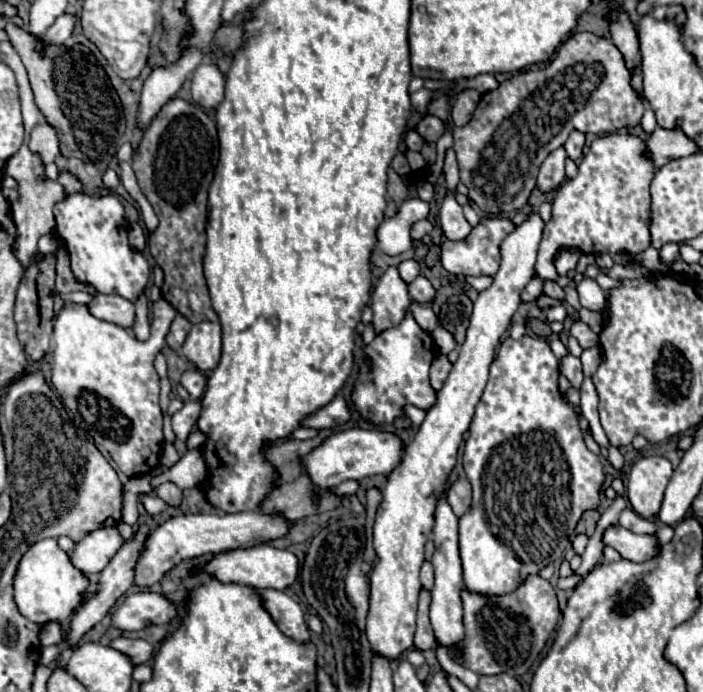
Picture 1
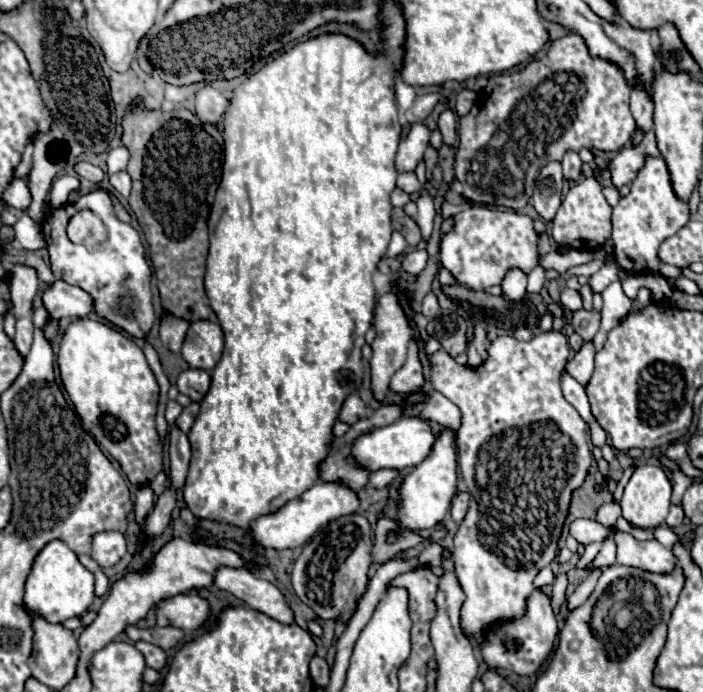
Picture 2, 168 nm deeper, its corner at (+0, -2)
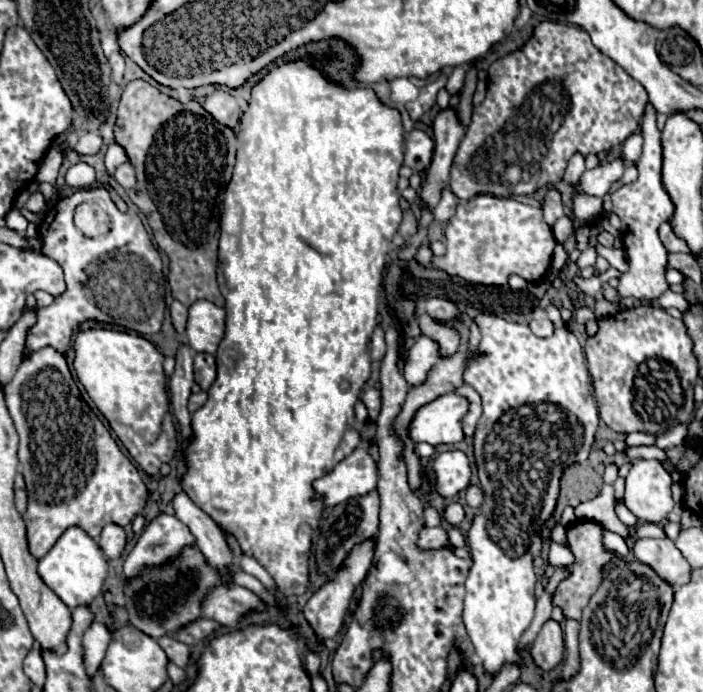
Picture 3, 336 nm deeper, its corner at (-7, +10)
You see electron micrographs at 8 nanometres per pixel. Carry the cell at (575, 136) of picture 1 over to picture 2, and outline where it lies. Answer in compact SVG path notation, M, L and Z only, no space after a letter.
M567 152L567 154L563 156L561 166L563 166L563 176L565 176L565 180L579 180L581 170L583 170L583 162L581 162L581 158L579 158L577 152Z

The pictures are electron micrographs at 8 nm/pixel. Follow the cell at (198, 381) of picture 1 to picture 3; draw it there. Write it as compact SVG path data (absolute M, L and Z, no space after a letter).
M210 354L194 356L194 380L202 390L208 390L216 380L216 360Z

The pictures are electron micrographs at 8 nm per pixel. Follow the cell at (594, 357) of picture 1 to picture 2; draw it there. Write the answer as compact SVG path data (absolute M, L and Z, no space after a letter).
M615 280L613 284L609 284L603 290L603 310L601 310L603 318L601 318L601 328L595 334L595 338L593 338L597 350L603 348L609 330L615 328L629 314L629 308L631 308L631 300L625 296L625 292L621 288L621 280Z

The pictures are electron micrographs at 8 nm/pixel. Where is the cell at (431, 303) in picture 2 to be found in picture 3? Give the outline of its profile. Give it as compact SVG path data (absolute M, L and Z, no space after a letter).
M428 298L424 310L438 322L454 322L454 318L458 314L456 304L452 304L450 300L444 300L444 298Z

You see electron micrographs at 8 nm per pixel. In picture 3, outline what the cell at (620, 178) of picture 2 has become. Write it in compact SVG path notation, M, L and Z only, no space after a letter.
M616 158L606 162L604 166L596 166L594 170L586 170L580 178L580 186L576 190L588 192L592 196L606 196L610 186L624 174L624 158Z

